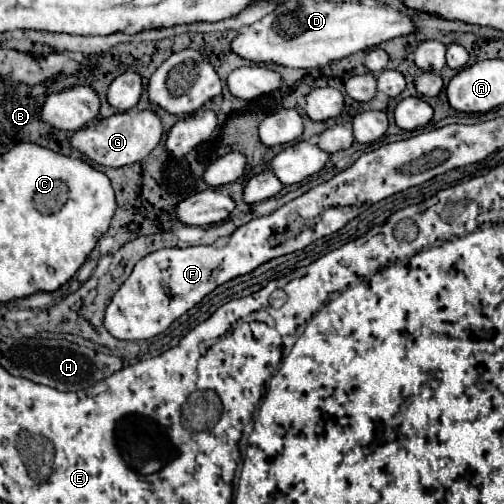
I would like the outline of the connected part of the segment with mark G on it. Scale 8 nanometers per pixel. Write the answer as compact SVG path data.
M129 109L115 113L109 119L93 121L91 125L79 129L71 139L71 145L99 165L123 167L147 157L159 145L161 137L163 137L163 123L155 111Z

